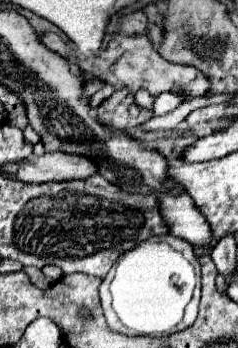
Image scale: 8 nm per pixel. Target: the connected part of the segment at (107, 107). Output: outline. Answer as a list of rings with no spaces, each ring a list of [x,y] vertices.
[[[127,89],[115,91],[107,101],[103,101],[97,109],[97,119],[111,127],[111,129],[131,129],[131,127],[139,127],[145,121],[149,121],[153,117],[151,111],[139,107],[133,99],[133,95]]]

